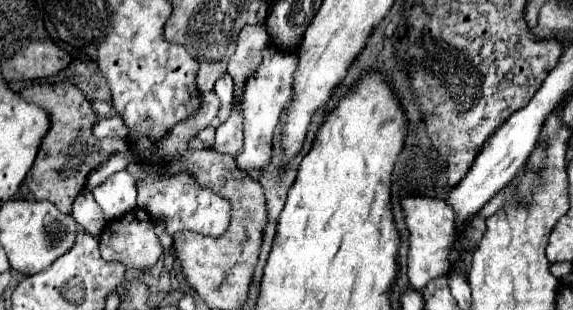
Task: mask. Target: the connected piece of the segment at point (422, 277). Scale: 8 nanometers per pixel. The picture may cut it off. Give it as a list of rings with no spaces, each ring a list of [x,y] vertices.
[[[407,196],[401,200],[401,208],[405,214],[405,222],[411,232],[411,248],[409,248],[409,282],[415,290],[425,288],[425,284],[433,278],[439,278],[451,270],[449,252],[457,238],[455,212],[443,198],[429,196]]]

